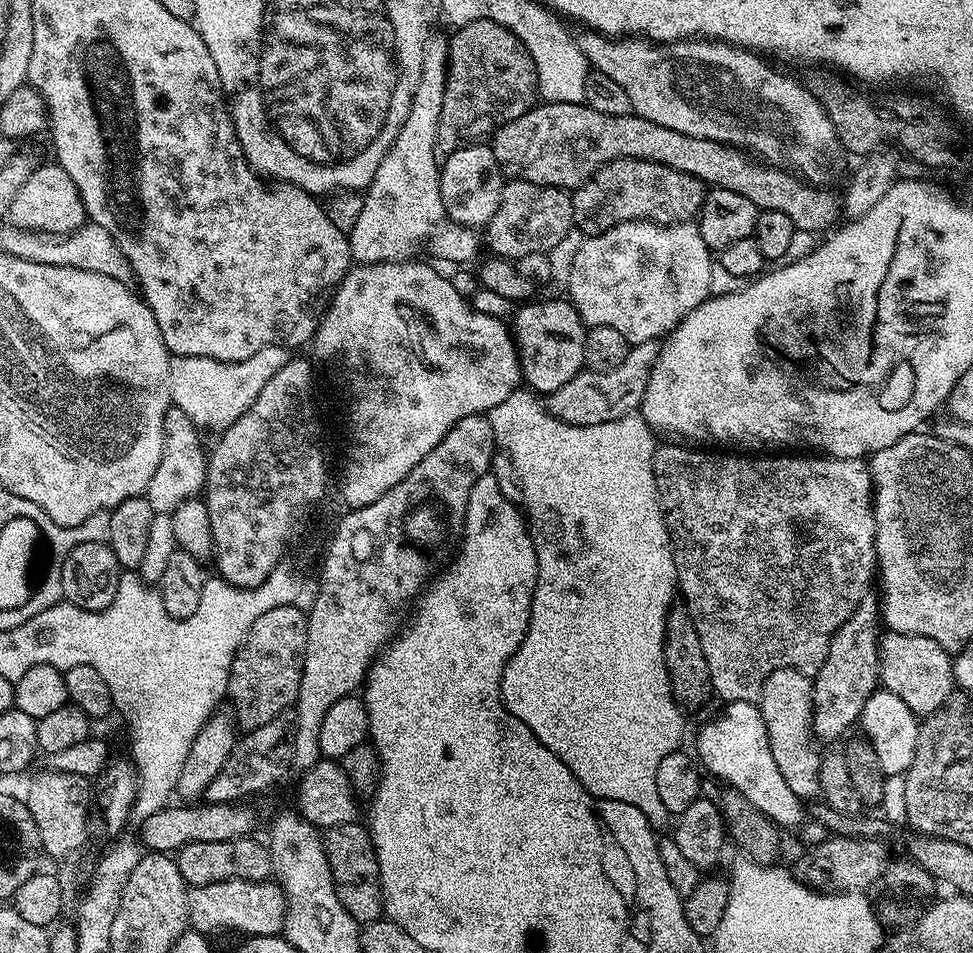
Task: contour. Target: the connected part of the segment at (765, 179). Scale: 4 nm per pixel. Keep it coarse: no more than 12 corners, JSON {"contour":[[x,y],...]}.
{"contour":[[537,103],[490,137],[505,177],[575,190],[634,158],[782,210],[841,219],[832,190],[638,115]]}

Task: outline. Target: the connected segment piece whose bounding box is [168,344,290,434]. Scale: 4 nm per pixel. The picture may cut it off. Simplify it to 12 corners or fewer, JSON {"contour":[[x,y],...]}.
{"contour":[[172,356],[172,404],[205,433],[242,418],[289,359]]}

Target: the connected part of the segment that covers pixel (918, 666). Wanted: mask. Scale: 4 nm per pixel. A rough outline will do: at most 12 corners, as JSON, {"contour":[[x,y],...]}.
{"contour":[[885,631],[880,682],[916,717],[957,687],[934,638]]}

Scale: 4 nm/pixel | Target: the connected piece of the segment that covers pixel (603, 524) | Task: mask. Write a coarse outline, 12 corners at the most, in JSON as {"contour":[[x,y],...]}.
{"contour":[[486,413],[538,562],[500,679],[598,800],[670,813],[653,429]]}

